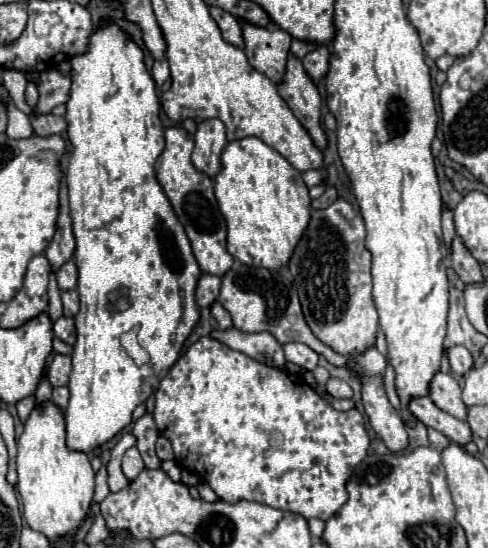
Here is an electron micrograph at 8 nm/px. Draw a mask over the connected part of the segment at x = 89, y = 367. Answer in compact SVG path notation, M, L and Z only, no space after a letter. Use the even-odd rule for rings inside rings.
M103 20L103 24L93 30L87 52L71 56L69 64L71 90L65 104L65 120L71 152L65 180L69 186L69 206L77 242L73 256L79 268L77 292L81 296L81 310L75 316L77 342L73 346L71 398L65 412L65 424L69 450L89 454L131 424L135 406L149 398L153 386L159 386L165 376L165 370L177 362L185 338L199 320L193 300L193 280L197 286L201 270L193 258L185 230L155 178L155 162L165 148L165 128L159 118L161 106L155 80L145 68L143 50L121 30L121 26ZM123 288L127 290L129 308L109 310L111 294Z

